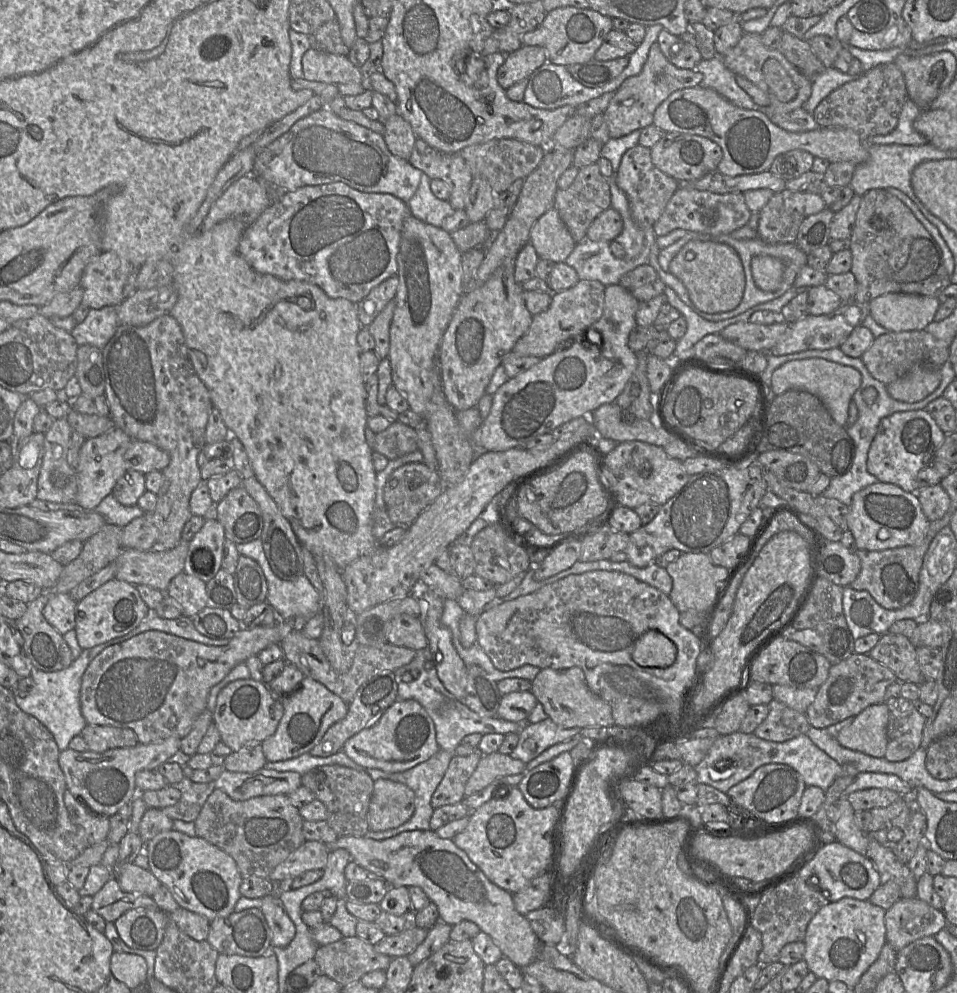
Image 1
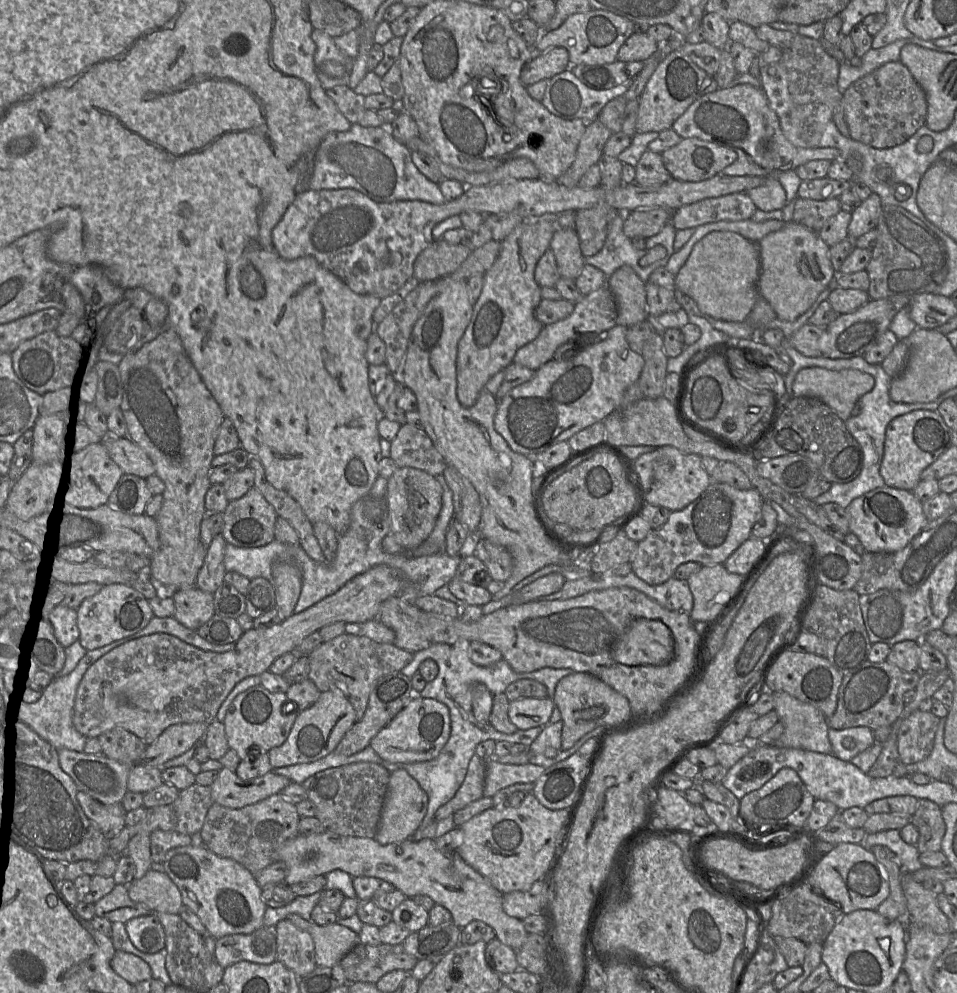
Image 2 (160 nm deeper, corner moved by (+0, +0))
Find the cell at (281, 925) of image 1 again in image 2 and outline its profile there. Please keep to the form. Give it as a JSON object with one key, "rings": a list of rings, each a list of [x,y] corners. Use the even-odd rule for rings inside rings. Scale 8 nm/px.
{"rings":[[[288,919],[274,927],[277,941],[277,961],[297,977],[312,972],[316,967],[314,942],[309,933],[295,927]]]}

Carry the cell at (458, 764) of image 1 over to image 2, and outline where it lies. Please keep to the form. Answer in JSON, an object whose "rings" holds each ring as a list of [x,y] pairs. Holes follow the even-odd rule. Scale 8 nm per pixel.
{"rings":[[[474,754],[469,761],[466,776],[454,797],[438,808],[434,814],[436,823],[452,816],[472,801],[483,797],[486,776],[486,760]]]}

